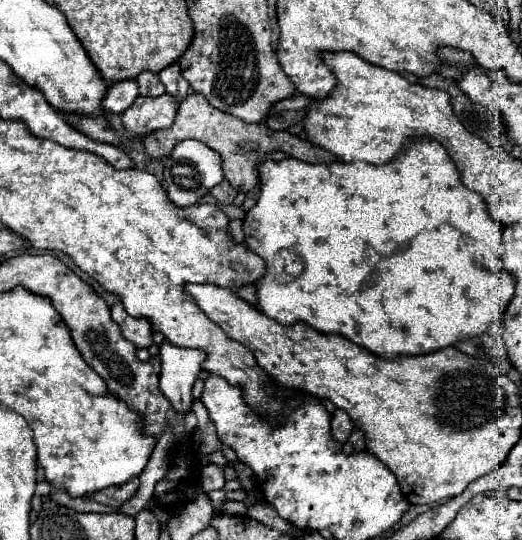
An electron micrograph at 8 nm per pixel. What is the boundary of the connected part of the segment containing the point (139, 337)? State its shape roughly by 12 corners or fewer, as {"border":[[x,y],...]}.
{"border":[[121,301],[111,307],[113,321],[137,349],[153,343],[151,323],[131,317]]}

